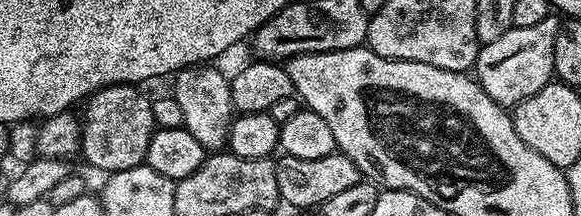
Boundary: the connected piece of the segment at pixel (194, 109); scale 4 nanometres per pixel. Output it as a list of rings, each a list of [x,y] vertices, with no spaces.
[[[198,65],[184,67],[172,76],[171,94],[175,101],[179,101],[179,110],[183,112],[183,127],[199,145],[205,147],[206,152],[217,153],[226,146],[229,138],[229,127],[235,118],[235,108],[231,97],[230,76],[224,75],[217,65]]]

